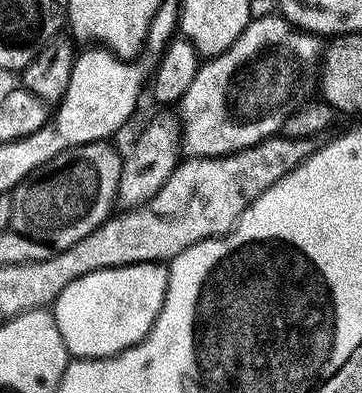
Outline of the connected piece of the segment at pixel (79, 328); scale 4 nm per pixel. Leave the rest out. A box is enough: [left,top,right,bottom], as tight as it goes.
[51,261,168,360]

